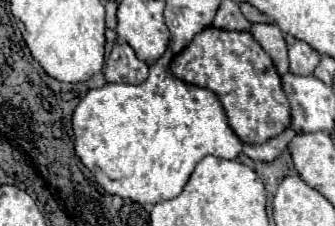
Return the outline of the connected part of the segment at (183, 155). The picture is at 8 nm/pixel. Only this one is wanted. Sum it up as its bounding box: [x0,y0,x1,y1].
[72,52,242,204]

